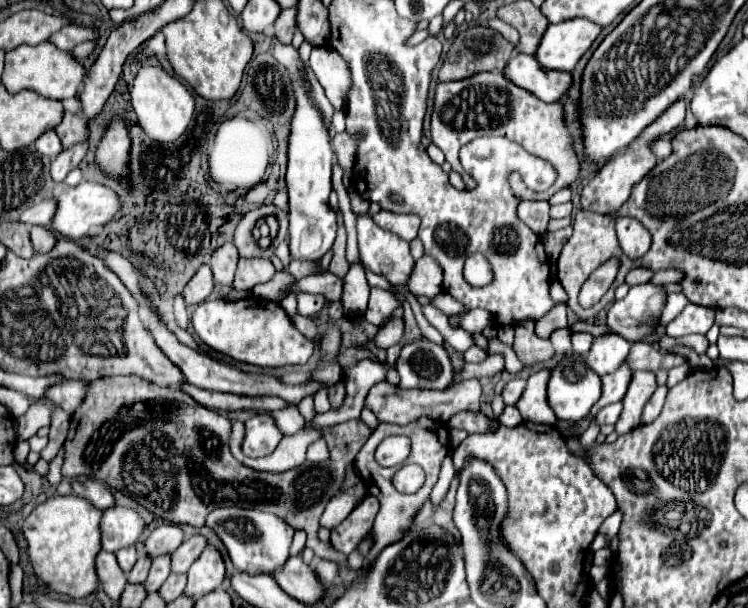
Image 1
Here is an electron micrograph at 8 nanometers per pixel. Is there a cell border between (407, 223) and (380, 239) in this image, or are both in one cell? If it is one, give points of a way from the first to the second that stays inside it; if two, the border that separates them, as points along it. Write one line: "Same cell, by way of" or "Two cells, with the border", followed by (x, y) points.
Two cells, with the border (372, 218), (380, 228), (397, 234), (409, 243)

